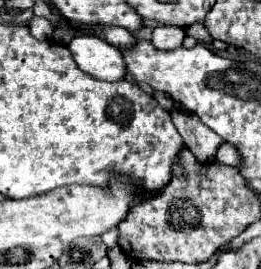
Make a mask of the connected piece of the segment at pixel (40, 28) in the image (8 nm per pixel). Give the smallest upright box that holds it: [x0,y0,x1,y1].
[28,17,56,39]

